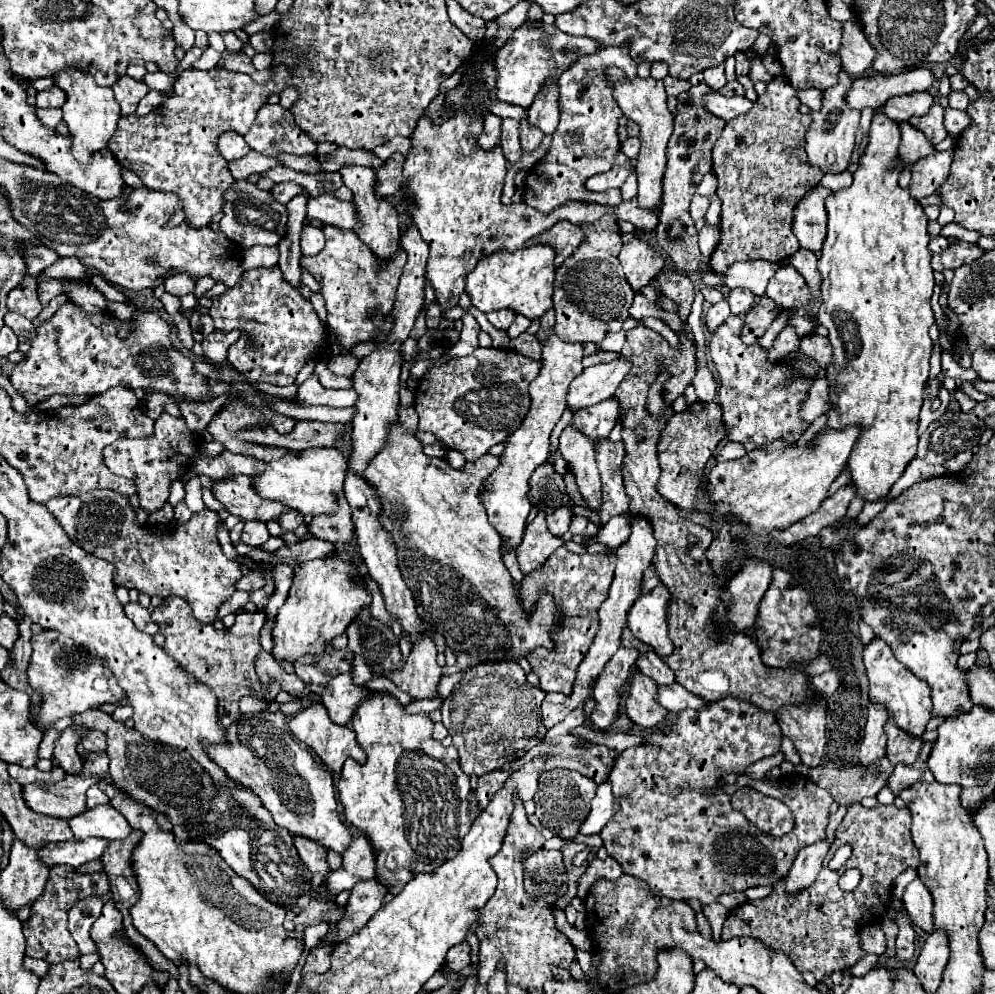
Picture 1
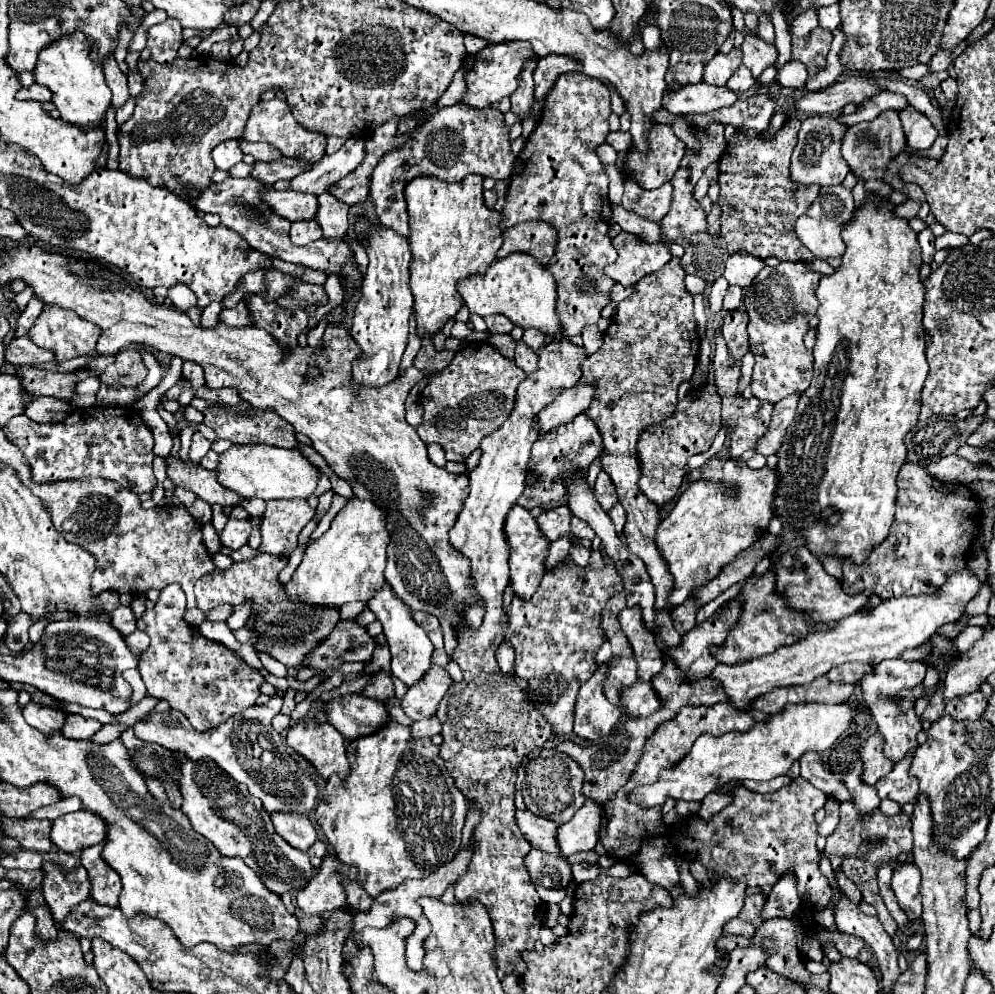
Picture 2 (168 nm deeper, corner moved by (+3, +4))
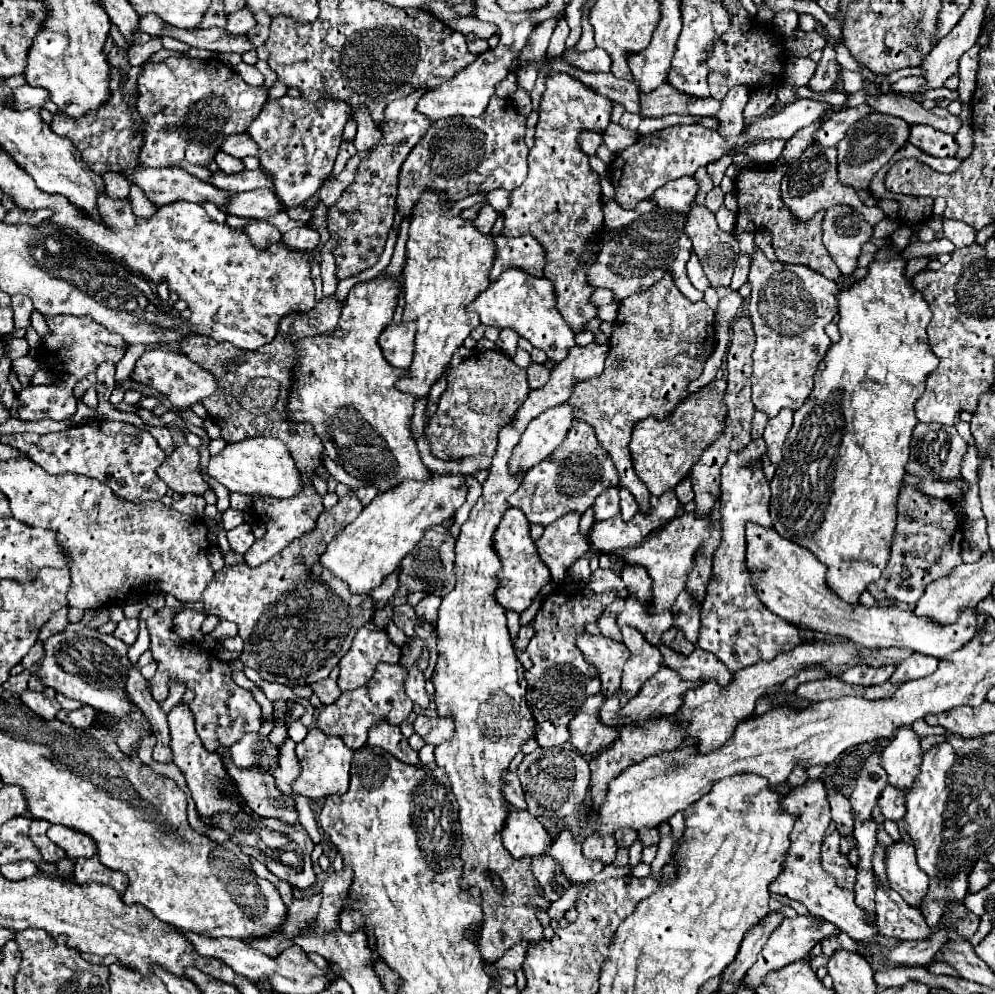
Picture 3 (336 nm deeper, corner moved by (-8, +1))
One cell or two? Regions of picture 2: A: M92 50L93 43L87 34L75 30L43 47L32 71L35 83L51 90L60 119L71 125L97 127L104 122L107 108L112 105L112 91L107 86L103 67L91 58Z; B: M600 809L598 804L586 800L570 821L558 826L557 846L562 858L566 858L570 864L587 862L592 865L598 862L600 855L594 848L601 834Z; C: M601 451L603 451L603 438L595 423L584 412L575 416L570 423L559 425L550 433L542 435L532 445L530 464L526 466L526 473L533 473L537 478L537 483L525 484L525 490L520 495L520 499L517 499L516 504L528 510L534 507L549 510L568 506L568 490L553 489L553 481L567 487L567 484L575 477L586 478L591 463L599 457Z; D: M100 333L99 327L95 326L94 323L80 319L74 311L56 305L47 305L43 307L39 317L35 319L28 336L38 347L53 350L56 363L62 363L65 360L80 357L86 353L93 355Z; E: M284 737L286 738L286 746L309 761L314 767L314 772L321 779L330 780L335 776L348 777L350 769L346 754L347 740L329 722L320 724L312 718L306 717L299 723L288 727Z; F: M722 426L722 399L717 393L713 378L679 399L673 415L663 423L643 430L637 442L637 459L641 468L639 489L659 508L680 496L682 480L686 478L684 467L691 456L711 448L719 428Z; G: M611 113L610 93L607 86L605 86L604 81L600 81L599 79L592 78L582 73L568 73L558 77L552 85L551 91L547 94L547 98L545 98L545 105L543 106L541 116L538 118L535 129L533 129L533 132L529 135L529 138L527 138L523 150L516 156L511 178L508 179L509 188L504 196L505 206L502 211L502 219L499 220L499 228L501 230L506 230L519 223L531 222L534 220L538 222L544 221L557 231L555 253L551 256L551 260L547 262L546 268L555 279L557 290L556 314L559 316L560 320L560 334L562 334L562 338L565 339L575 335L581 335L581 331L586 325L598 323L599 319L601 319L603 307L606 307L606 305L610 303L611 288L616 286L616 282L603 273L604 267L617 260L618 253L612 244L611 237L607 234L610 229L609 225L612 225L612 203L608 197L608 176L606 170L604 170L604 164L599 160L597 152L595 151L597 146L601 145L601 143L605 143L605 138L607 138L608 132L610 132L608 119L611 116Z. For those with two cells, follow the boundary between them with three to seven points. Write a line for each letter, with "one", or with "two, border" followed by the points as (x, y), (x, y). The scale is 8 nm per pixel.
A: one
B: two, border (593, 850), (579, 850), (566, 858)
C: one
D: one
E: one
F: one
G: one

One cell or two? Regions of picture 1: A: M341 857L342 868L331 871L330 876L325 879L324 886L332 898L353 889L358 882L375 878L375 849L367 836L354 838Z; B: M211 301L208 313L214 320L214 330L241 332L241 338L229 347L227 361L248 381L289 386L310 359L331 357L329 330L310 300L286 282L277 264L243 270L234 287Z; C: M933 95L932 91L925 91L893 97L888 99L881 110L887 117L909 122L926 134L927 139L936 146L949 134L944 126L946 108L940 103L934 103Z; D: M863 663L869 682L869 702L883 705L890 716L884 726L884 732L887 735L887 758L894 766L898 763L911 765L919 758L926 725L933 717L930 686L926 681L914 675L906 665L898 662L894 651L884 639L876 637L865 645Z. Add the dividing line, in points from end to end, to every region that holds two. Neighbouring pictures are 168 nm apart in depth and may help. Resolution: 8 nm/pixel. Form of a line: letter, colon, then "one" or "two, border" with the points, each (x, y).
A: one
B: one
C: two, border (934, 103), (924, 114), (913, 116), (909, 121)
D: two, border (890, 717), (896, 725), (908, 733), (922, 736)

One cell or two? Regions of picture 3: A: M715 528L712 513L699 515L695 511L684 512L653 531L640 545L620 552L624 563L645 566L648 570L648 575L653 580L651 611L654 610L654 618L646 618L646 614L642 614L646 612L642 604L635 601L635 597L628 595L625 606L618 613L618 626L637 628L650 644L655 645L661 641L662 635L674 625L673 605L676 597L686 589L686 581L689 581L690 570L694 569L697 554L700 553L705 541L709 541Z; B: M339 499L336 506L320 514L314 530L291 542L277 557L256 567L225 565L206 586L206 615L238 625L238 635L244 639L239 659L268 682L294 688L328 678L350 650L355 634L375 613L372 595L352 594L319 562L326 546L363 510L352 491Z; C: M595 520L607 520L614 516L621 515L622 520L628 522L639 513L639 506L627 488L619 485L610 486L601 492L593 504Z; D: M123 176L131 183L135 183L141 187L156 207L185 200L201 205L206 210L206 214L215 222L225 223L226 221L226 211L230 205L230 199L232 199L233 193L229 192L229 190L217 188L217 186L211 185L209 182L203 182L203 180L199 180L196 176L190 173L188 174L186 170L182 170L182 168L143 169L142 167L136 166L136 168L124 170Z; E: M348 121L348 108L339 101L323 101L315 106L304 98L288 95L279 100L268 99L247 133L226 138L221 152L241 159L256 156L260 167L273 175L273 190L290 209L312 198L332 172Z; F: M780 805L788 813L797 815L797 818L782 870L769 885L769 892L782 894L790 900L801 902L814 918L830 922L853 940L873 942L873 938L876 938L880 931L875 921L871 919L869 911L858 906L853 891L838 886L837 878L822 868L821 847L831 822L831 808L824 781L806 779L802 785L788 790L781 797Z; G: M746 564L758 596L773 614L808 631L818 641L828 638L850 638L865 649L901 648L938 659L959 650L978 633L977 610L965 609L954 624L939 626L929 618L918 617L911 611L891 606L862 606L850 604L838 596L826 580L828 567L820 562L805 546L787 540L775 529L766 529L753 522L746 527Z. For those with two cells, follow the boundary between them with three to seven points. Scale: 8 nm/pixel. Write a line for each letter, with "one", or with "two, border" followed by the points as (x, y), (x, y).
A: one
B: one
C: two, border (619, 487), (618, 496), (621, 514)
D: two, border (201, 205), (206, 201), (210, 201), (225, 212)
E: two, border (247, 133), (260, 151), (257, 156)
F: one
G: one

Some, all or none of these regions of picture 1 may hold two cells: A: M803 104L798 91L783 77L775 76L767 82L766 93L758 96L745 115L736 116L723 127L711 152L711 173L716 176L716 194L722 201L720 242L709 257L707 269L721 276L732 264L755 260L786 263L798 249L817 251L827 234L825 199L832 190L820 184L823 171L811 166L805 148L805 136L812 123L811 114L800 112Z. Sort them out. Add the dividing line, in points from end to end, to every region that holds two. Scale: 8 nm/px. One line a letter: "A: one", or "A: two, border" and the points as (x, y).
A: two, border (819, 184), (814, 186), (796, 204), (792, 212), (791, 231), (801, 247)

